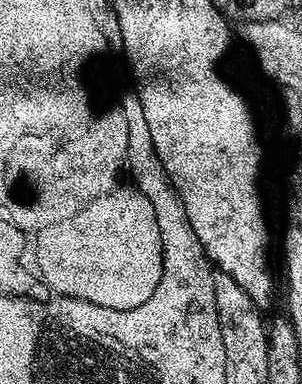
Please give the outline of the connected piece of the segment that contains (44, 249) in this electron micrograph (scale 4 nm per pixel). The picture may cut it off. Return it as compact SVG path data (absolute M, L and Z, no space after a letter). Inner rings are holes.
M144 194L140 198L140 234L152 234L152 238L136 238L136 234L116 234L116 226L84 226L84 214L80 214L76 222L68 222L68 226L56 226L56 230L48 230L44 238L38 238L40 244L34 248L34 266L40 272L46 271L49 266L56 266L56 270L64 270L64 266L68 266L66 298L81 298L102 308L129 310L138 304L146 304L146 300L154 296L154 288L158 288L158 280L162 280L164 267L158 220L154 216L154 207L150 205L150 200L146 200Z

